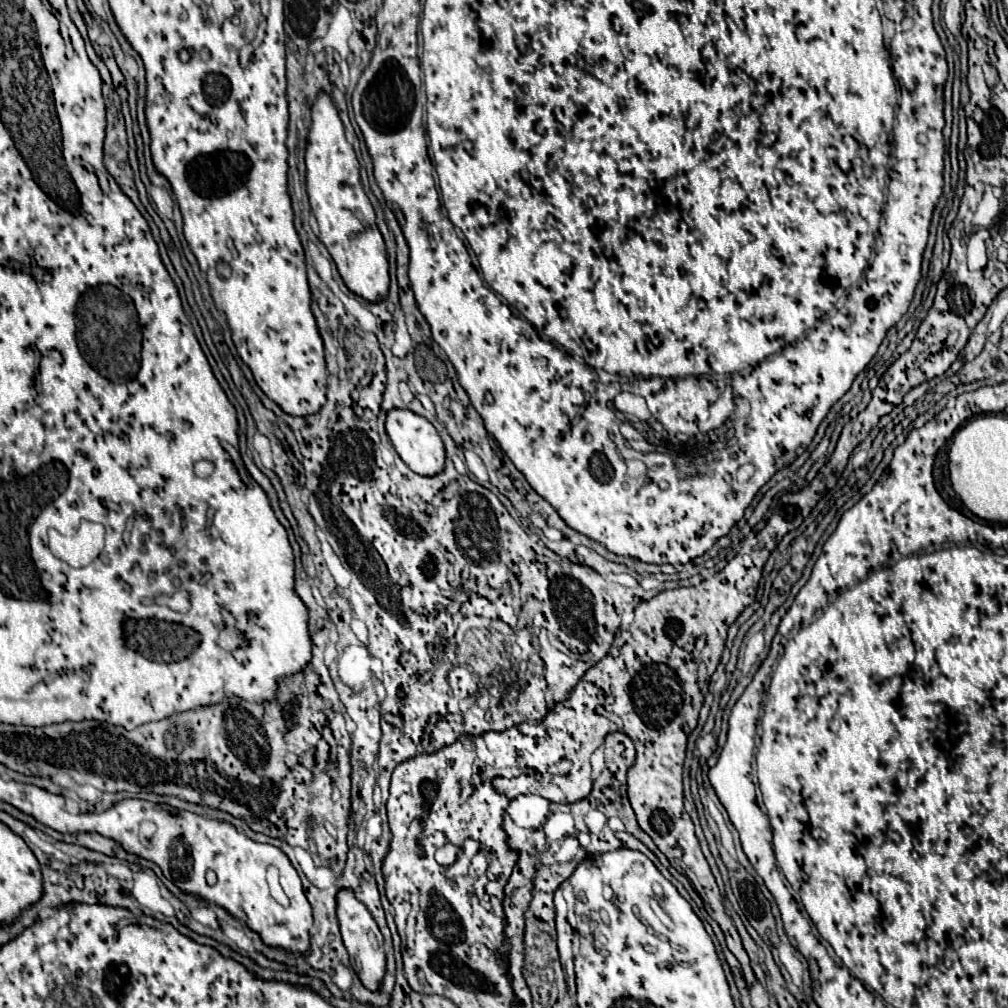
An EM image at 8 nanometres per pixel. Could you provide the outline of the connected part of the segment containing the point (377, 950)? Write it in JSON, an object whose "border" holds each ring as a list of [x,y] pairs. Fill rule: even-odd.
{"border":[[[341,890],[339,898],[337,898],[337,918],[339,918],[345,948],[349,952],[351,968],[357,972],[357,976],[365,988],[369,988],[373,992],[379,990],[383,976],[385,976],[385,948],[383,948],[383,936],[381,936],[373,916],[359,900],[355,900],[351,890]]]}

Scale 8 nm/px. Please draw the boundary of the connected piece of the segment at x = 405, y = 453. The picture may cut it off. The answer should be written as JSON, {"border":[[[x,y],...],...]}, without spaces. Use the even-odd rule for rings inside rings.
{"border":[[[391,410],[387,414],[387,434],[397,450],[397,454],[401,456],[401,460],[417,474],[421,476],[437,476],[443,472],[443,464],[445,464],[445,446],[441,436],[437,434],[437,430],[433,428],[431,422],[427,422],[423,416],[417,416],[411,410]]]}

